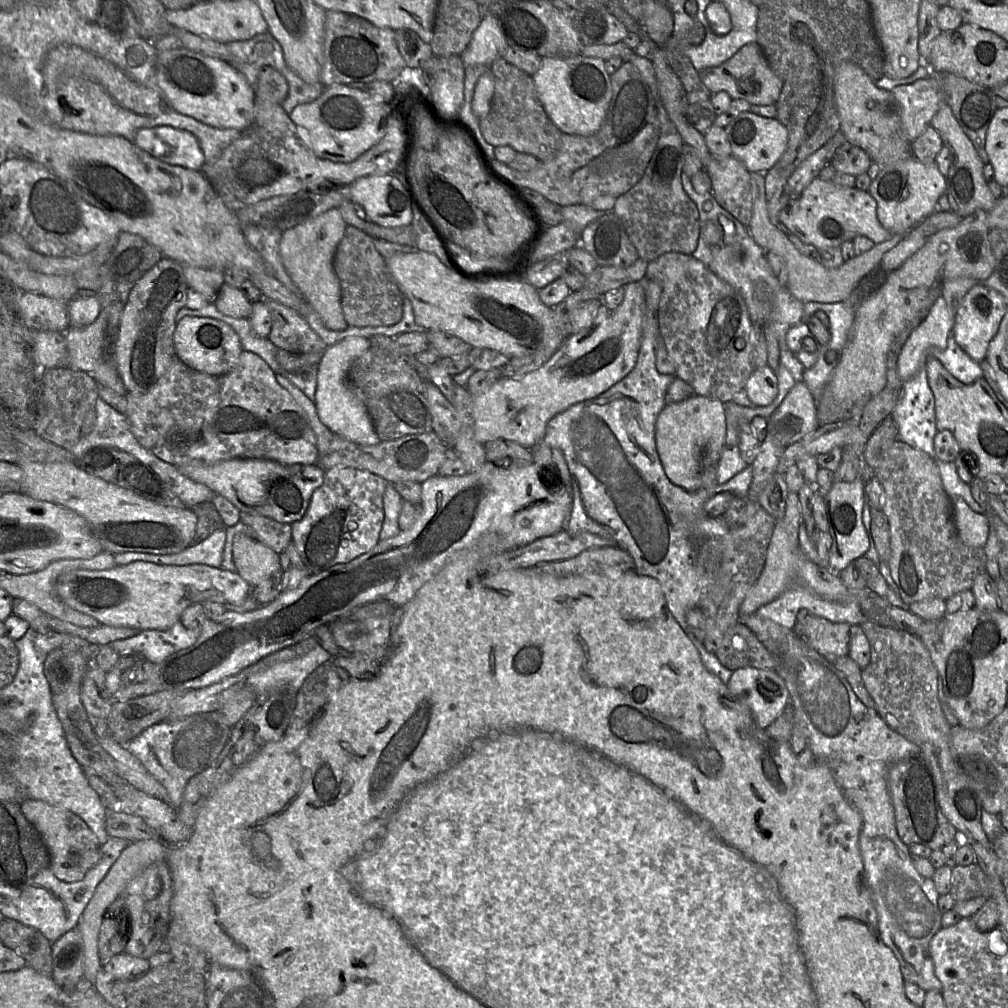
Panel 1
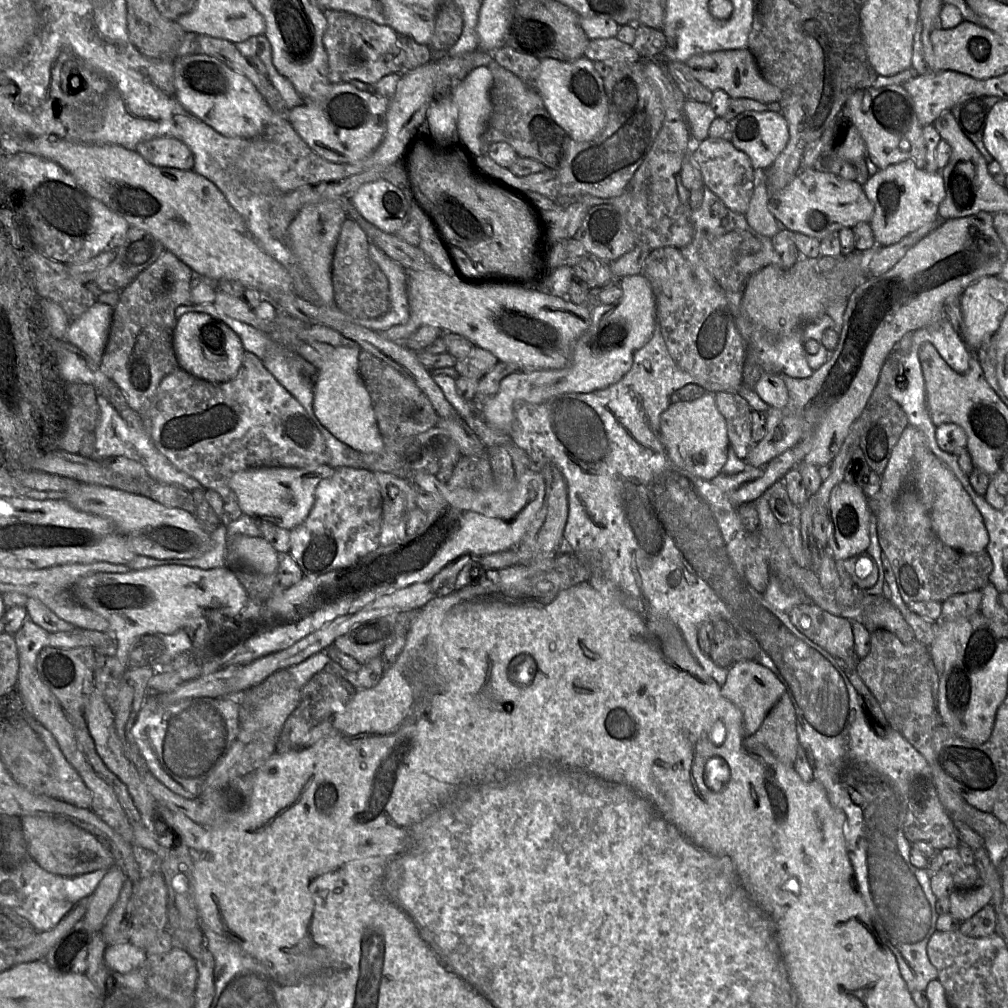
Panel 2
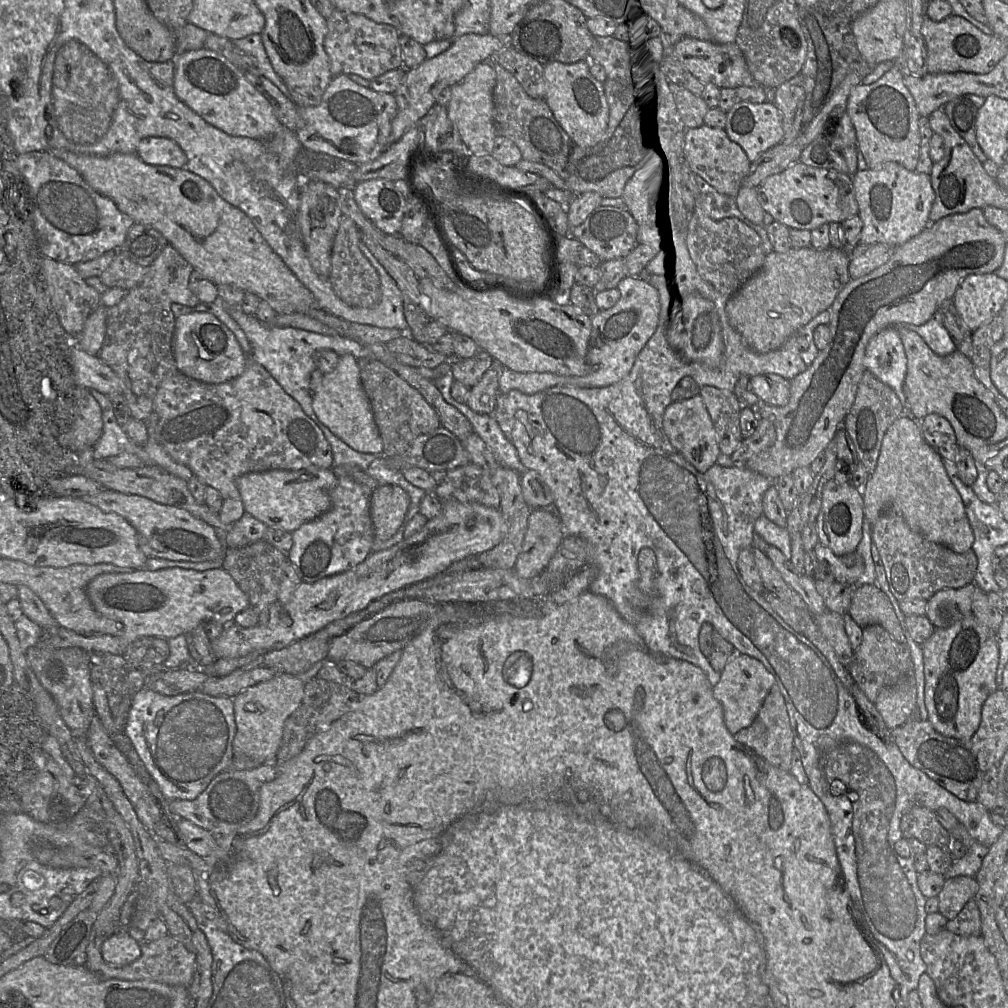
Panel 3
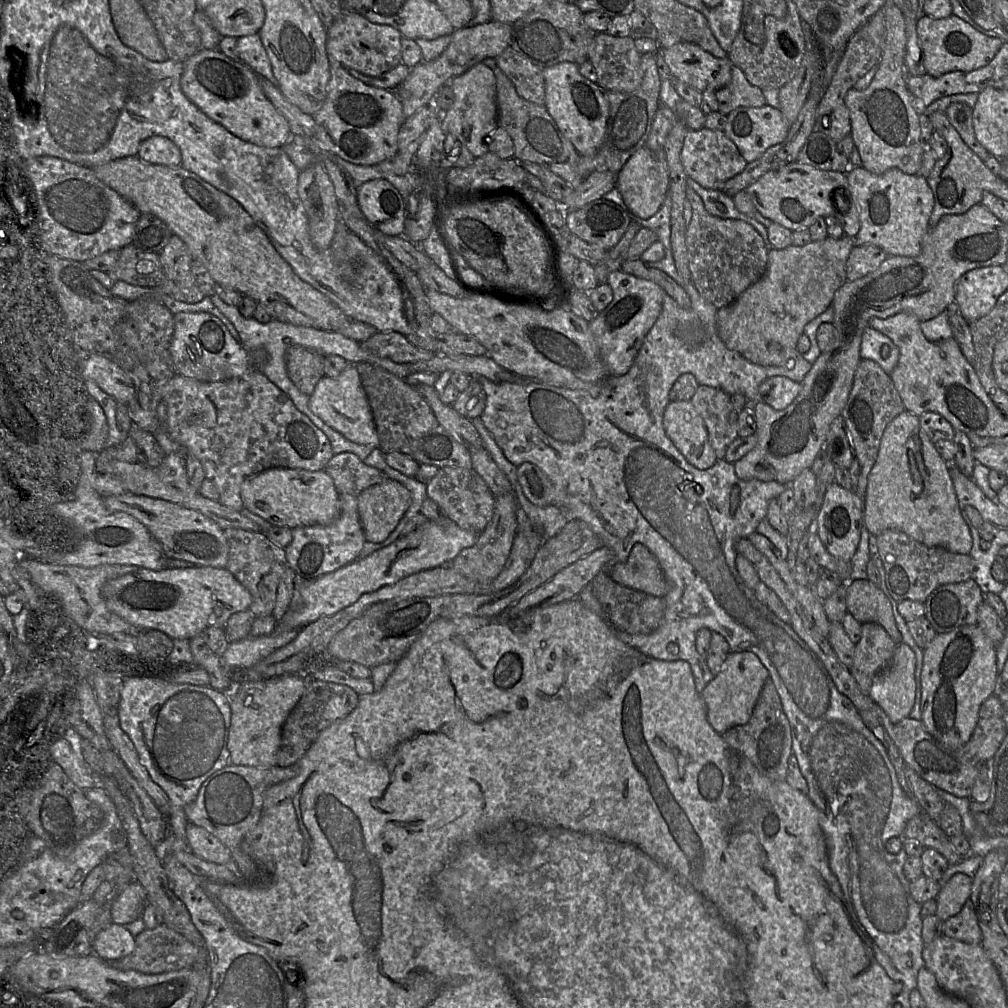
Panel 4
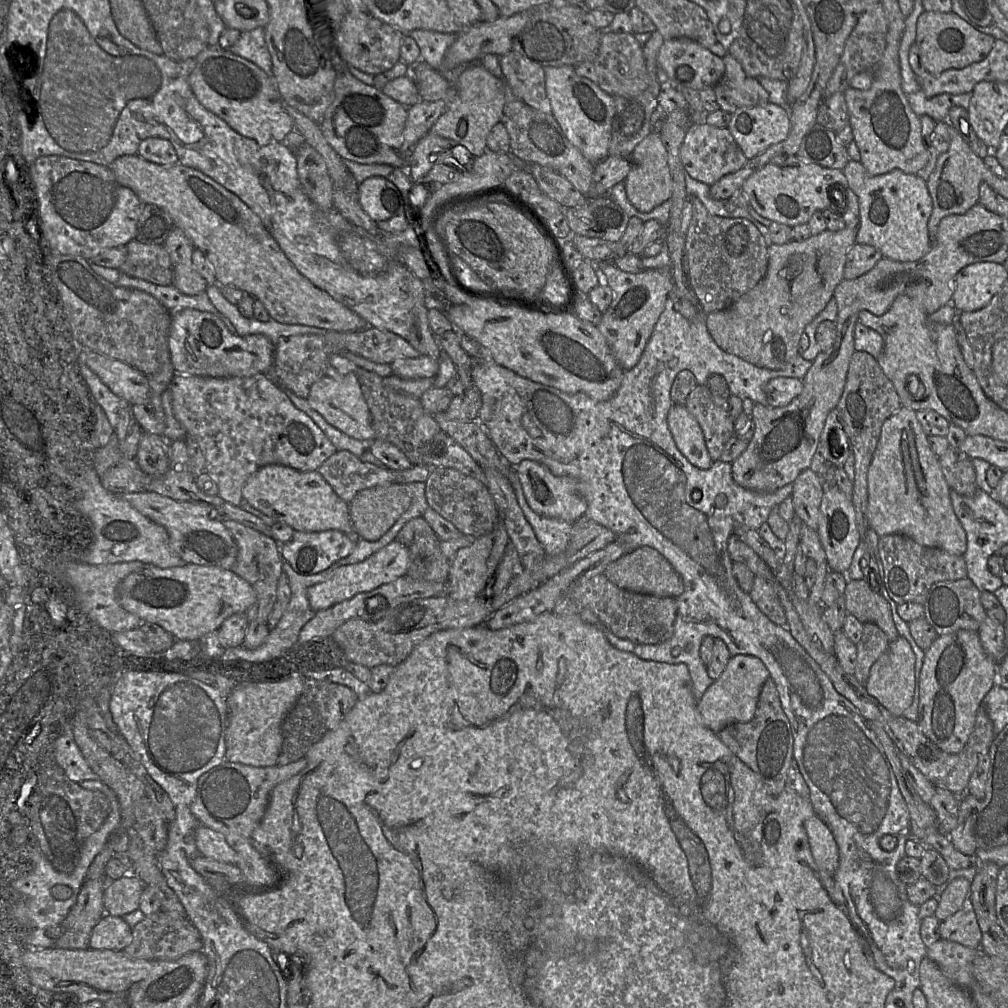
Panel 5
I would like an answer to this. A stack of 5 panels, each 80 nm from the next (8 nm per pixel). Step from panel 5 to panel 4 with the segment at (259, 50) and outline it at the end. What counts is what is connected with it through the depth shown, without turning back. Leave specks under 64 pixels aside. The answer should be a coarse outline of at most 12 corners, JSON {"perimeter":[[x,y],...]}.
{"perimeter":[[259,33],[238,38],[239,60],[278,87]]}

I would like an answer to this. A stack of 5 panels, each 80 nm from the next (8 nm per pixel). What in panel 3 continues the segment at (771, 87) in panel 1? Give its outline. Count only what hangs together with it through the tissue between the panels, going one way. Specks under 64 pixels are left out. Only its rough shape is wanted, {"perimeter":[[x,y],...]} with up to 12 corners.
{"perimeter":[[692,37],[673,57],[703,84],[751,86],[747,60],[735,44]]}

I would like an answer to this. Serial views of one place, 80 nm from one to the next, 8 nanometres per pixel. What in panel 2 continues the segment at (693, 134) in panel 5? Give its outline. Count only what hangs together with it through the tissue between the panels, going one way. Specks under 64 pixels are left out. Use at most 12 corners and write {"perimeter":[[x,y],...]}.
{"perimeter":[[731,141],[693,142],[704,186],[745,215],[755,188],[749,156]]}

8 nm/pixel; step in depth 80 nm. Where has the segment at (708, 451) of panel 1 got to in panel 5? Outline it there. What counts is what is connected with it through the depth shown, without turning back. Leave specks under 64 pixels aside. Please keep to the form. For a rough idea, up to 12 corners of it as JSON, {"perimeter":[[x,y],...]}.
{"perimeter":[[673,404],[670,432],[700,469],[713,461],[703,430],[685,404]]}

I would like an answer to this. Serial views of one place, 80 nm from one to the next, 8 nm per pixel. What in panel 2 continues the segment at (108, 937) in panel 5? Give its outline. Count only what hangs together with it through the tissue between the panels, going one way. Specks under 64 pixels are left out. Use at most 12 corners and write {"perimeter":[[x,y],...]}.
{"perimeter":[[127,942],[107,946],[111,970],[126,974],[141,967],[145,950]]}

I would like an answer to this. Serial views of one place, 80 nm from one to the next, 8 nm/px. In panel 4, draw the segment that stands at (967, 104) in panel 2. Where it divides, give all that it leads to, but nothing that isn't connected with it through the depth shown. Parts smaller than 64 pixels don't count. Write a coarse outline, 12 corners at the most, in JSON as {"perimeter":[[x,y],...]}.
{"perimeter":[[950,104],[944,113],[984,162],[990,153],[976,139],[973,108]]}

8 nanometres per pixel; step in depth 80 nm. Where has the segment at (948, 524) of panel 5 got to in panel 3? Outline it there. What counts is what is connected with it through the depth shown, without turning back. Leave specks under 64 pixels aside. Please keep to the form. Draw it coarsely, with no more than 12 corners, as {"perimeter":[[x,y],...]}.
{"perimeter":[[915,417],[882,441],[862,494],[959,554],[975,537],[943,458]]}

